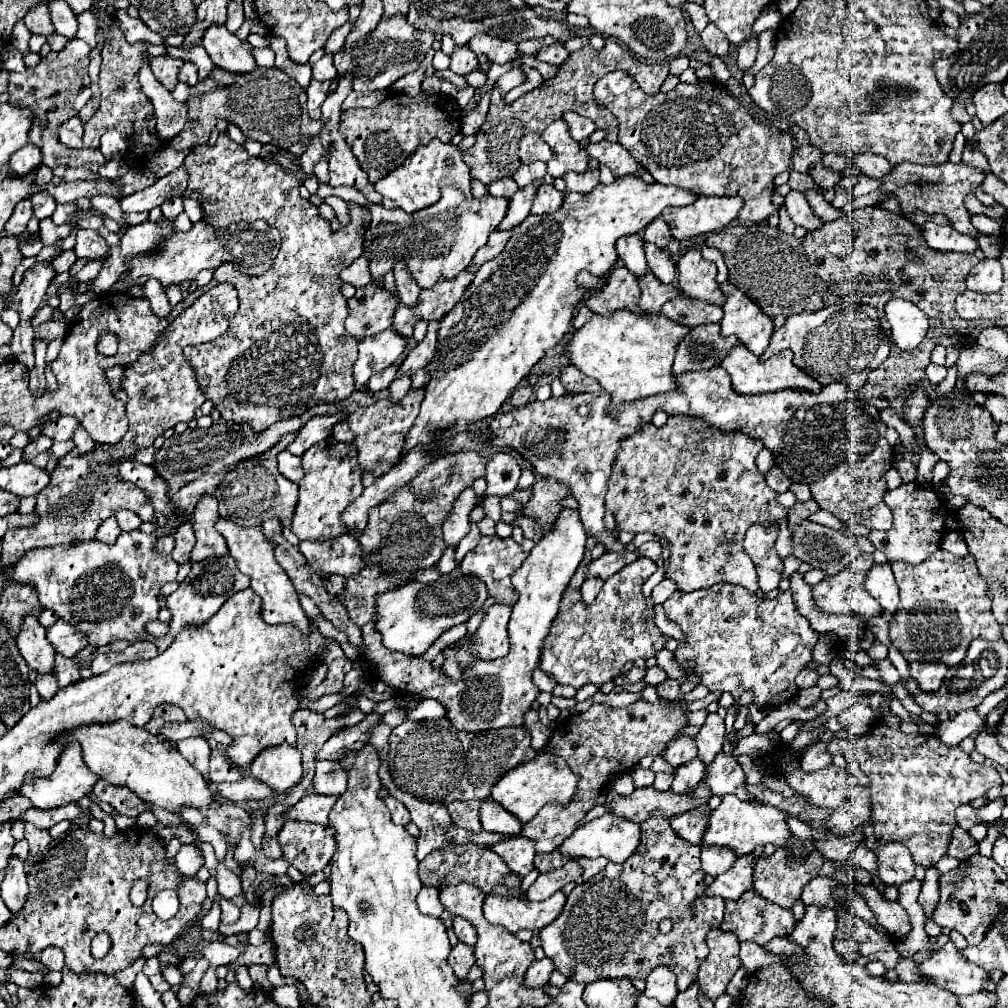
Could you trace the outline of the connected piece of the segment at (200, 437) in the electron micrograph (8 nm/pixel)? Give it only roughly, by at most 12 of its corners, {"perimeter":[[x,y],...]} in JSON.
{"perimeter":[[218,421],[174,433],[154,469],[174,495],[204,473],[268,451],[306,421],[262,433]]}

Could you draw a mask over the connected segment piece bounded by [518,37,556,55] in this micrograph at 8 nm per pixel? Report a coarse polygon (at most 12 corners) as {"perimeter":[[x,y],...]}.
{"perimeter":[[554,37],[528,39],[520,43],[520,55],[536,55],[544,45],[556,43]]}

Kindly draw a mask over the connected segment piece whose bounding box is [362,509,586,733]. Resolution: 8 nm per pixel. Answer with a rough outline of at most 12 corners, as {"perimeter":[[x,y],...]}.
{"perimeter":[[562,509],[512,575],[510,653],[456,681],[362,627],[372,681],[464,733],[524,725],[586,531]]}

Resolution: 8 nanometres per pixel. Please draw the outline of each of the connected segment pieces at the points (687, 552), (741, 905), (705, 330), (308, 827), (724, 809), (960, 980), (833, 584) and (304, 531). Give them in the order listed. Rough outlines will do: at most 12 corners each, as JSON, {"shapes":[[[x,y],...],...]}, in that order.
{"shapes":[[[691,416],[620,445],[618,531],[672,543],[680,591],[756,591],[748,527],[788,511],[760,439]],[[754,891],[726,901],[724,931],[768,943],[790,935],[794,915]],[[700,325],[676,353],[676,375],[718,367],[736,337]],[[286,821],[284,857],[304,875],[322,871],[336,851],[336,831]],[[722,797],[704,845],[738,855],[784,847],[788,813],[760,801]],[[954,943],[920,963],[919,974],[956,995],[990,979]],[[862,553],[850,569],[826,575],[812,591],[826,613],[880,615],[864,589],[874,557]],[[324,439],[302,455],[292,533],[348,533],[364,491],[356,447]]]}

